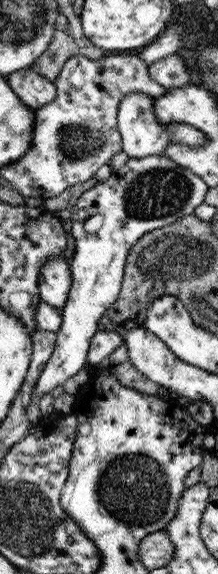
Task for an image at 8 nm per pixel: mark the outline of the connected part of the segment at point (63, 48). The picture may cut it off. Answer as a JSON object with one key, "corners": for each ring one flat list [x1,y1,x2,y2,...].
{"corners":[[54,28,49,47,34,61,35,68,52,82,57,79,64,63,80,53,74,37,65,30]]}

